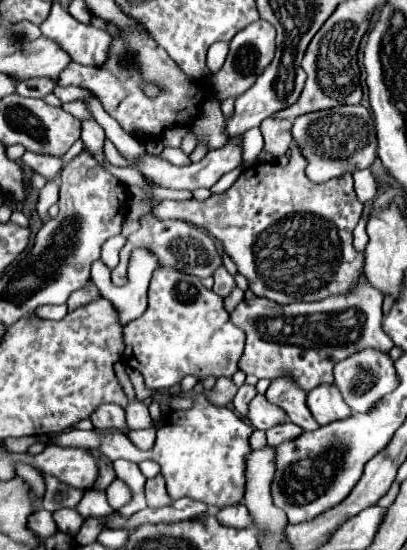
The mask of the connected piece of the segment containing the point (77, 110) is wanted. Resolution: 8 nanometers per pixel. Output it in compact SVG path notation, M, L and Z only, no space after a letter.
M70 102L70 104L62 104L62 108L64 108L66 112L70 112L72 116L76 116L78 120L92 120L92 114L90 114L88 106L86 106L86 104L82 104L82 102Z

